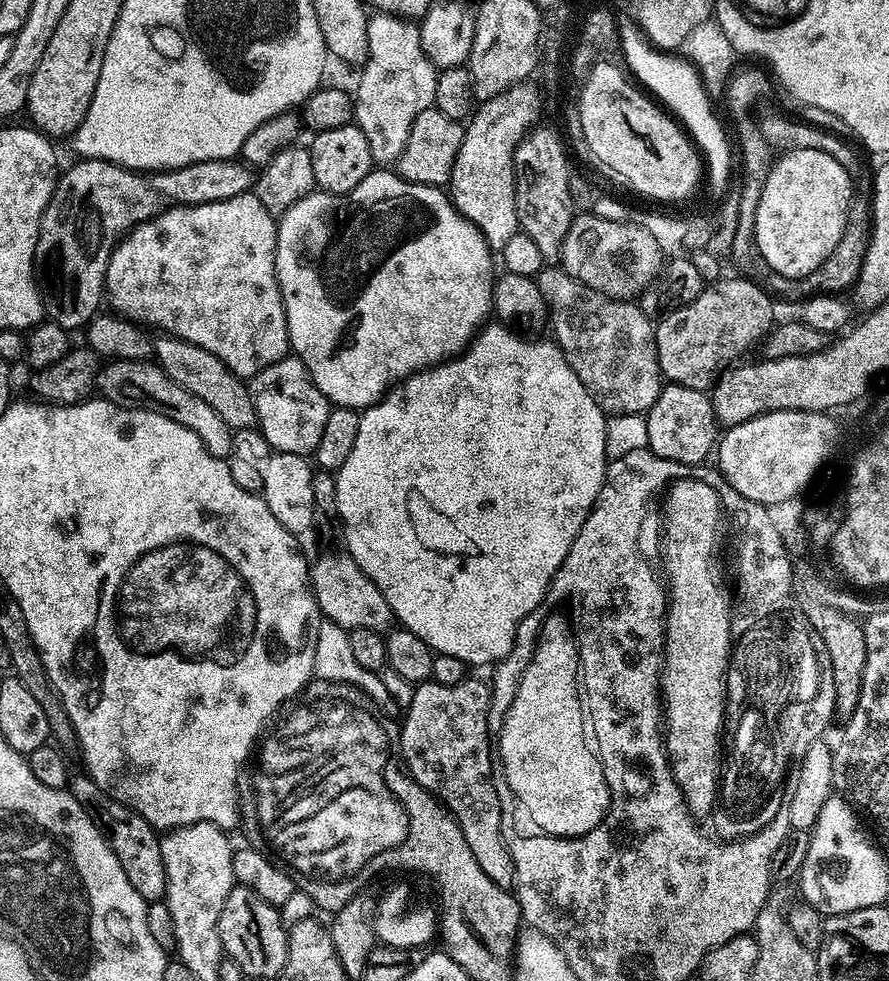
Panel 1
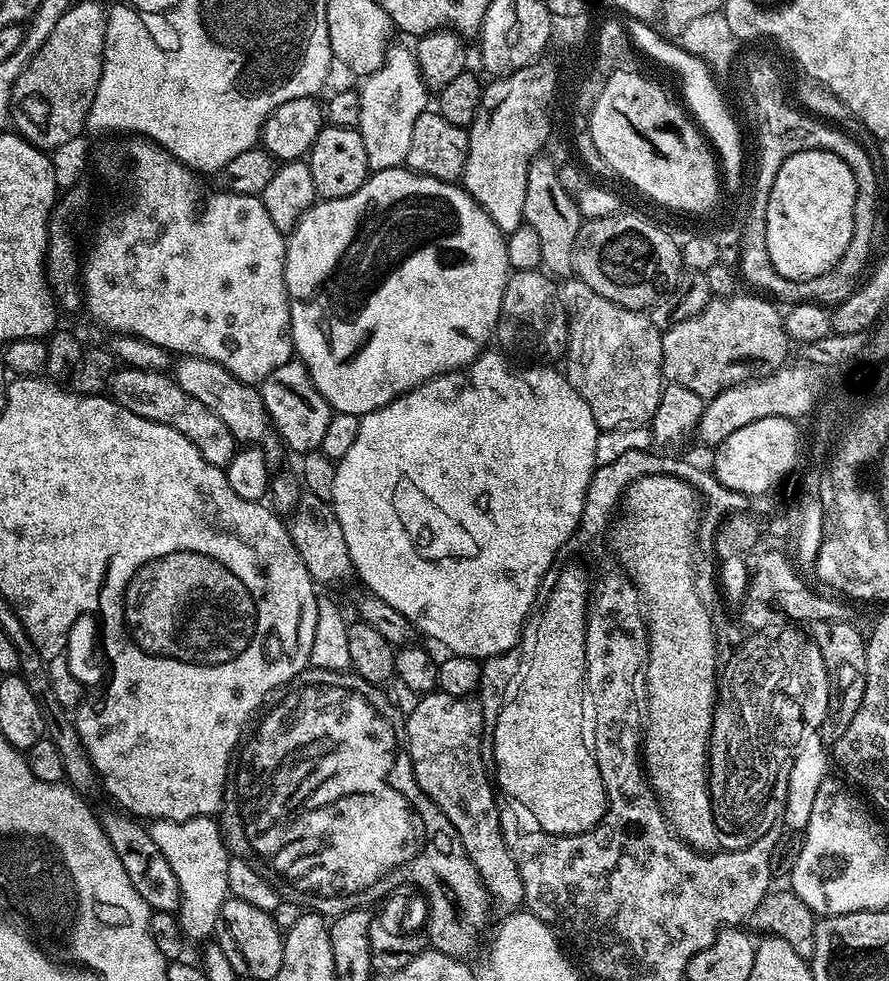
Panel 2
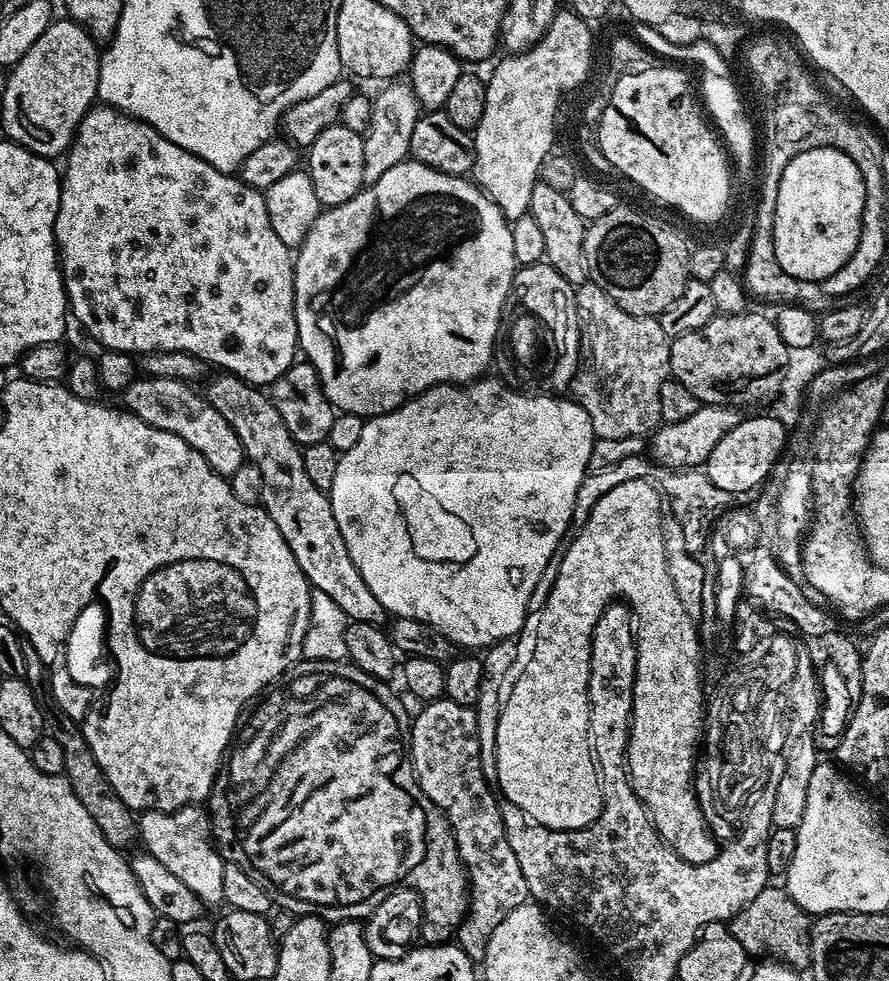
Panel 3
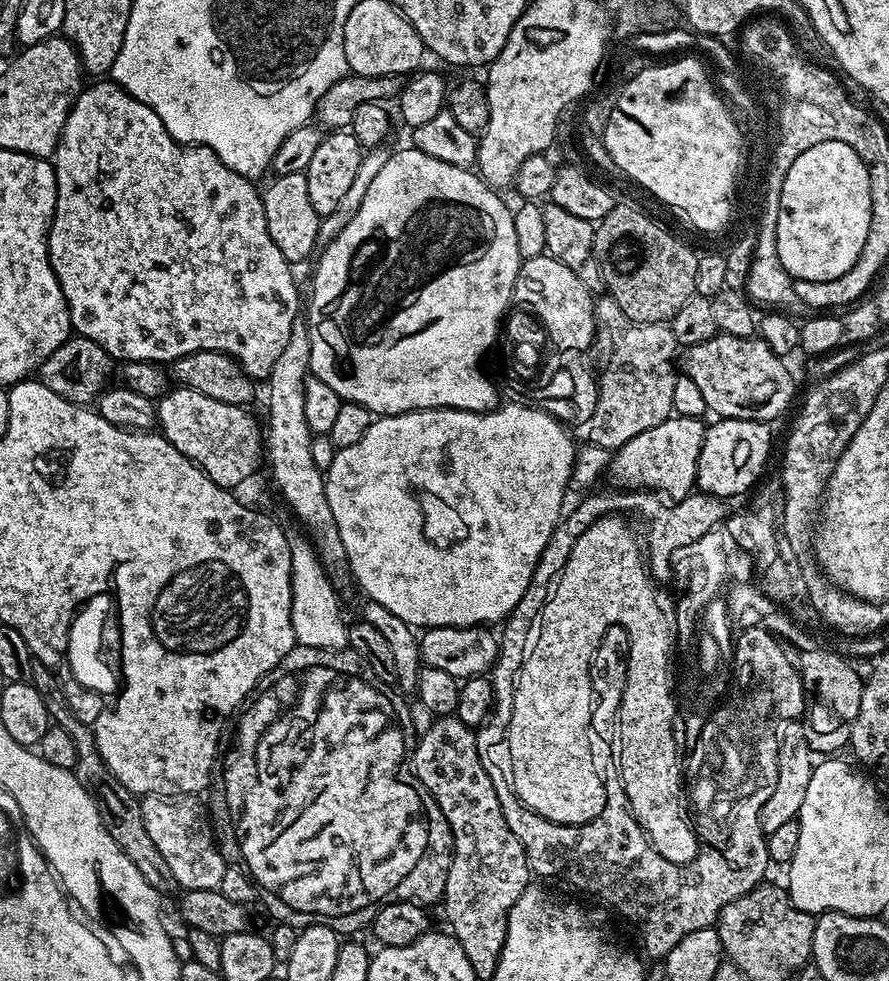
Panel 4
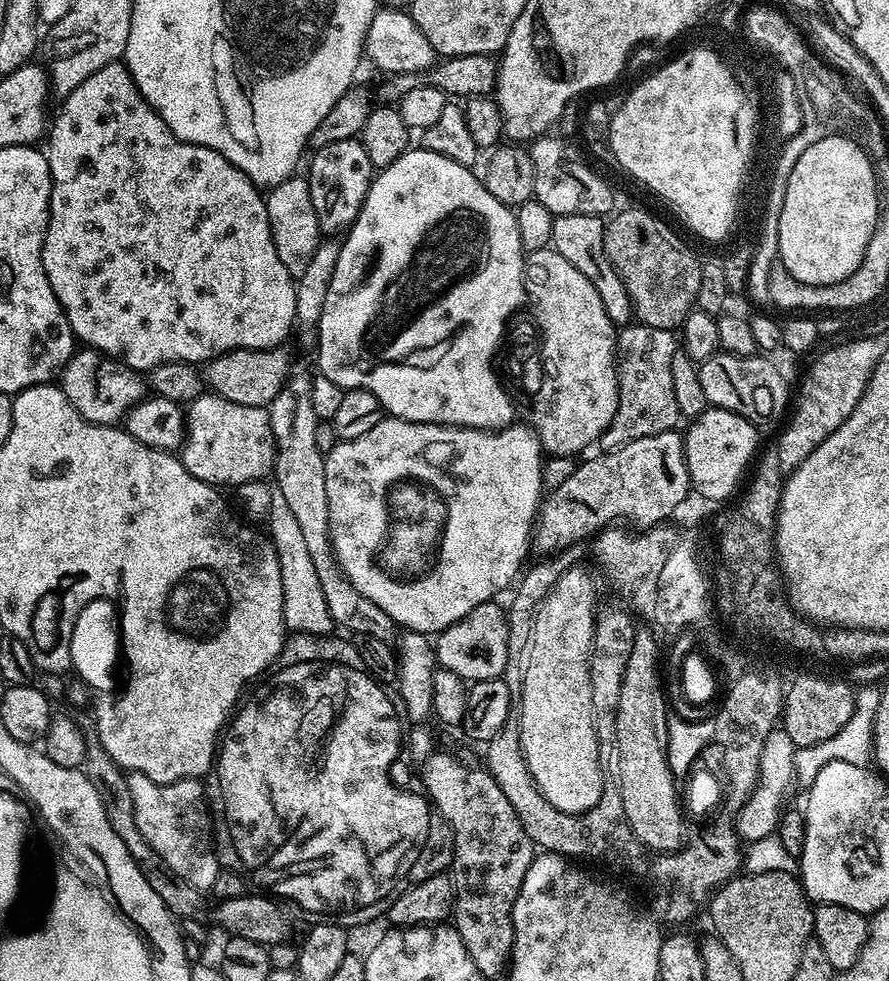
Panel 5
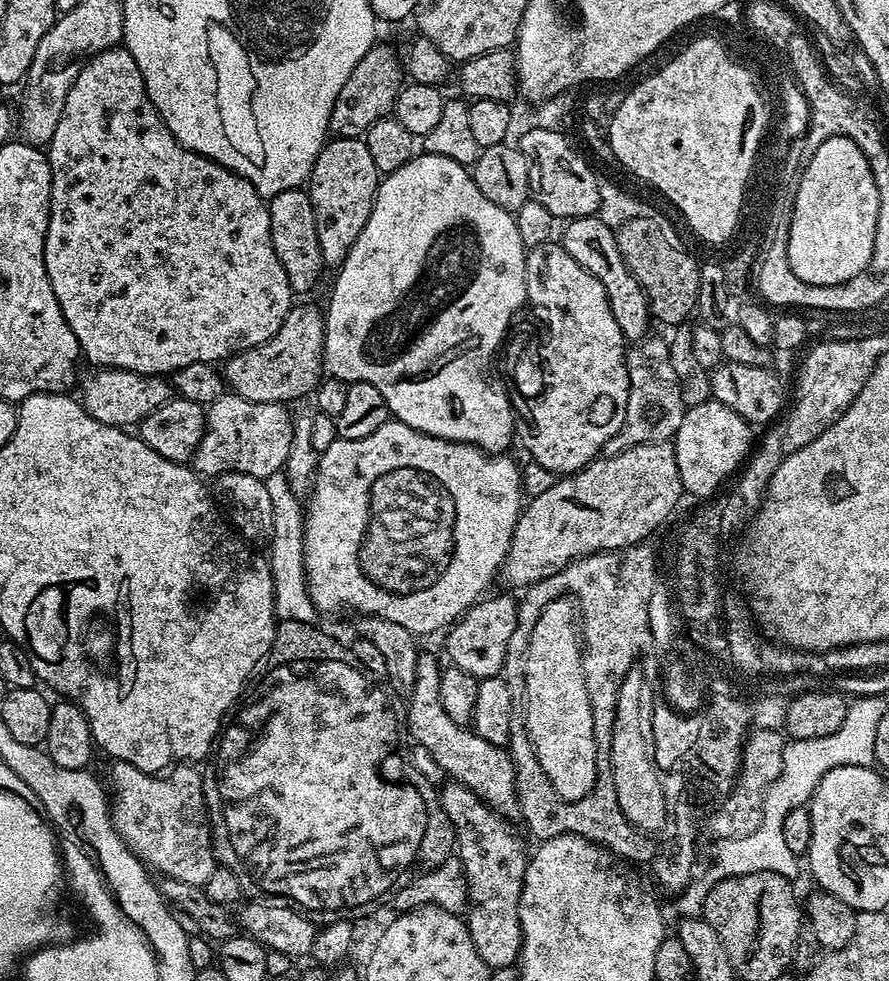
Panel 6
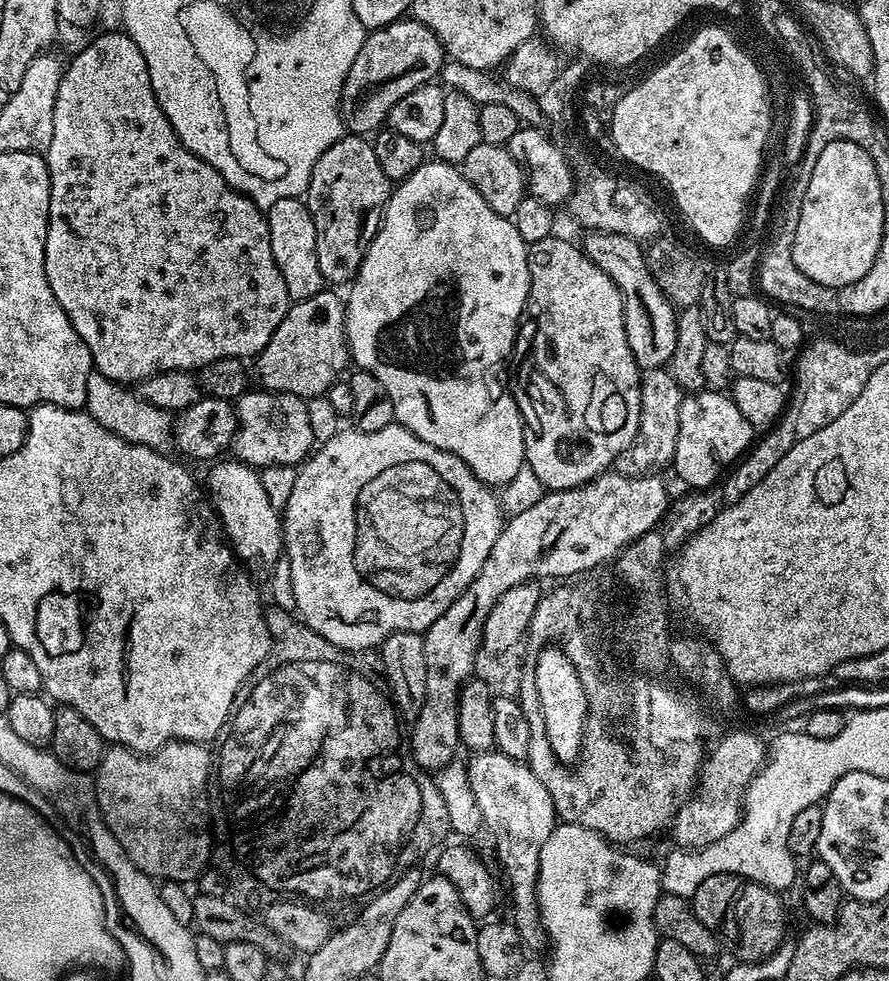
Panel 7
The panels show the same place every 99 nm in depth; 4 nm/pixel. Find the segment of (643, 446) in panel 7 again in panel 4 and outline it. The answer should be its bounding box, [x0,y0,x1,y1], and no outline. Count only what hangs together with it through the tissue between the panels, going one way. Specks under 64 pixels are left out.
[586,294,678,450]

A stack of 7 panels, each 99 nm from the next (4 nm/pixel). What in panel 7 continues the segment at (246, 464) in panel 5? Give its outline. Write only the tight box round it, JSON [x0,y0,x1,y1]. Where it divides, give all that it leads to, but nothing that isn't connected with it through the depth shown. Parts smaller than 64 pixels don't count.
[234,390,314,470]

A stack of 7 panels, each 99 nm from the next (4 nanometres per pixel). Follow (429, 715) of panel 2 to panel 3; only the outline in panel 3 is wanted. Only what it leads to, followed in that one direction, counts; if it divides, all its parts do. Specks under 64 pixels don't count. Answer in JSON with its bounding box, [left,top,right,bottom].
[410,698,530,962]

